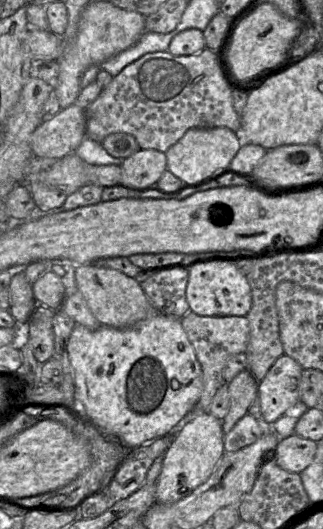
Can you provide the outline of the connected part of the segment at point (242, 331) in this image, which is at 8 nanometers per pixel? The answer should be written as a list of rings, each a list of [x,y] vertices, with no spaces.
[[[189,311],[181,318],[181,324],[200,363],[203,389],[194,409],[181,419],[171,432],[171,439],[197,414],[208,411],[216,391],[224,383],[222,371],[228,358],[234,354],[244,353],[250,337],[250,323],[246,316],[201,316]]]

